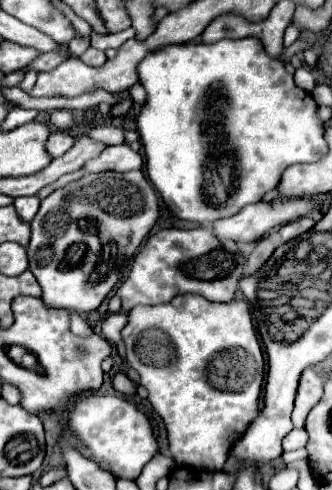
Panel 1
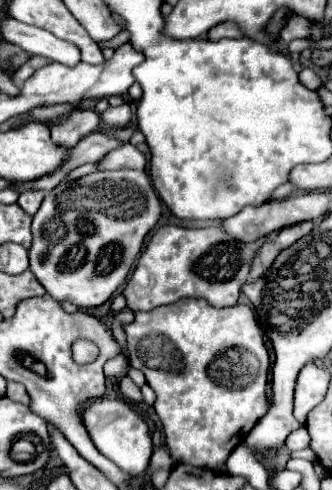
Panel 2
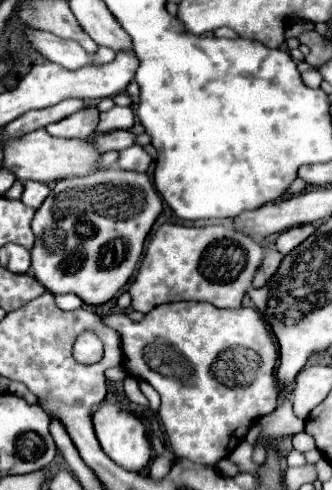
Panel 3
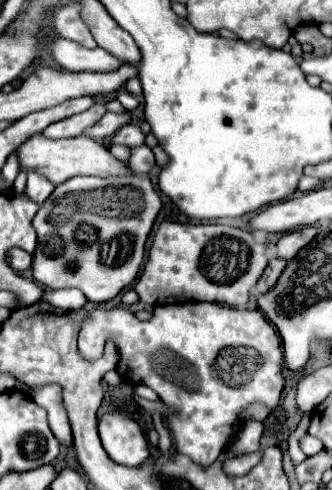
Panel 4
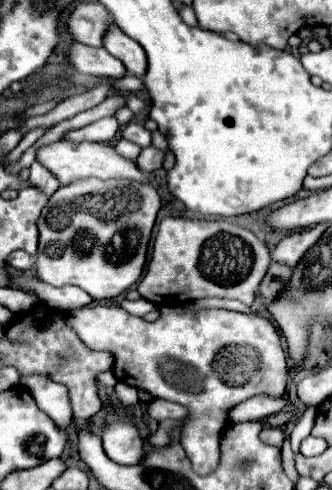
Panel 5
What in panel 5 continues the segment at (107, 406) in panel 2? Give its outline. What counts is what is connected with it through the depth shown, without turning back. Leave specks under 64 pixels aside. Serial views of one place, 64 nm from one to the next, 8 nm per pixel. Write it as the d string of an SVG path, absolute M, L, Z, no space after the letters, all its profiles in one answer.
M114 420L102 430L104 452L116 464L138 464L144 458L144 440L132 422Z

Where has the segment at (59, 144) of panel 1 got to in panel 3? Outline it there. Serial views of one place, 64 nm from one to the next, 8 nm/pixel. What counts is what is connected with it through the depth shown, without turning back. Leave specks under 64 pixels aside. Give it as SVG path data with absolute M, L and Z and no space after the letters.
M84 108L74 112L72 116L46 126L48 134L56 138L90 138L96 132L98 126L98 110L96 108Z

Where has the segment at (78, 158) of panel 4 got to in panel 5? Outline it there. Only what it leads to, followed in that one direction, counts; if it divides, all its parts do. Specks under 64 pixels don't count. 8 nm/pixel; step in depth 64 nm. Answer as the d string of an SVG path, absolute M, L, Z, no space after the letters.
M58 140L48 146L42 146L36 150L36 162L40 162L46 170L50 170L60 184L70 184L72 180L78 178L100 178L100 180L110 180L110 178L128 178L128 180L140 180L148 182L148 176L136 168L132 160L126 160L116 154L116 150L108 144L102 142L70 142L70 140Z

